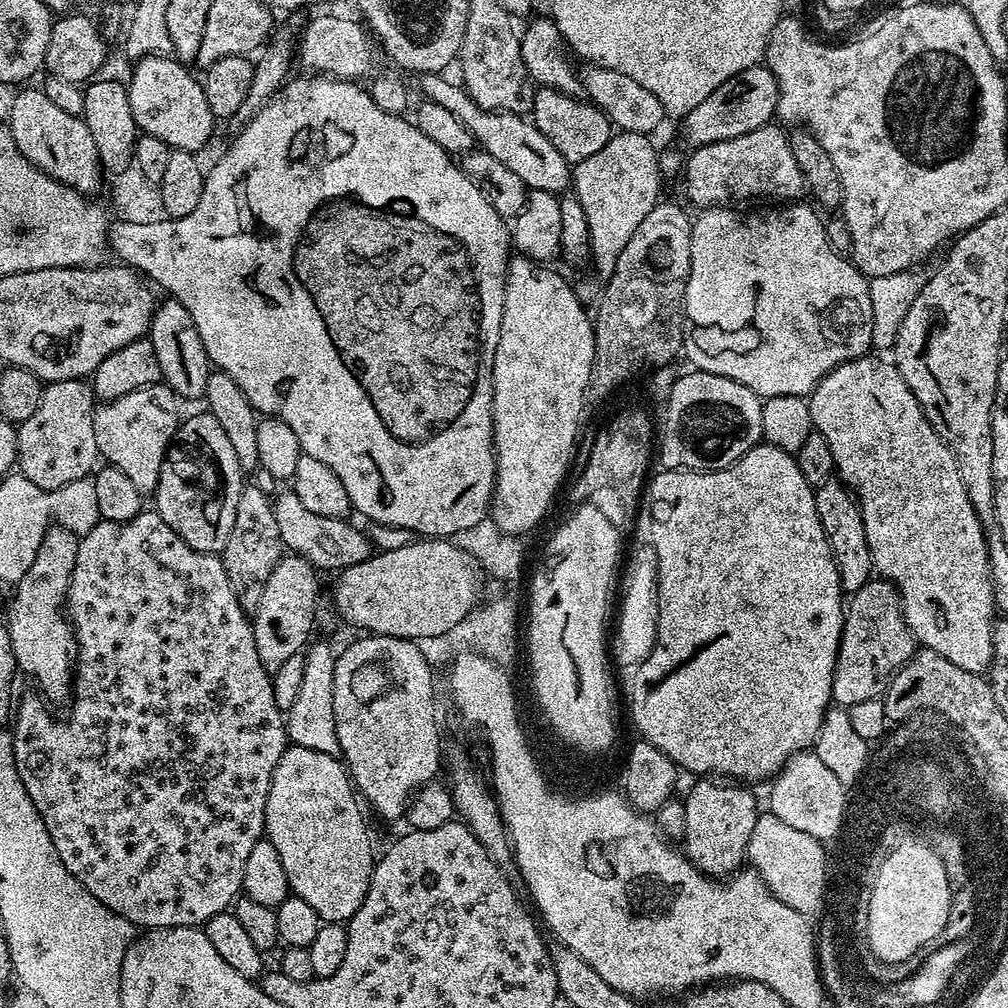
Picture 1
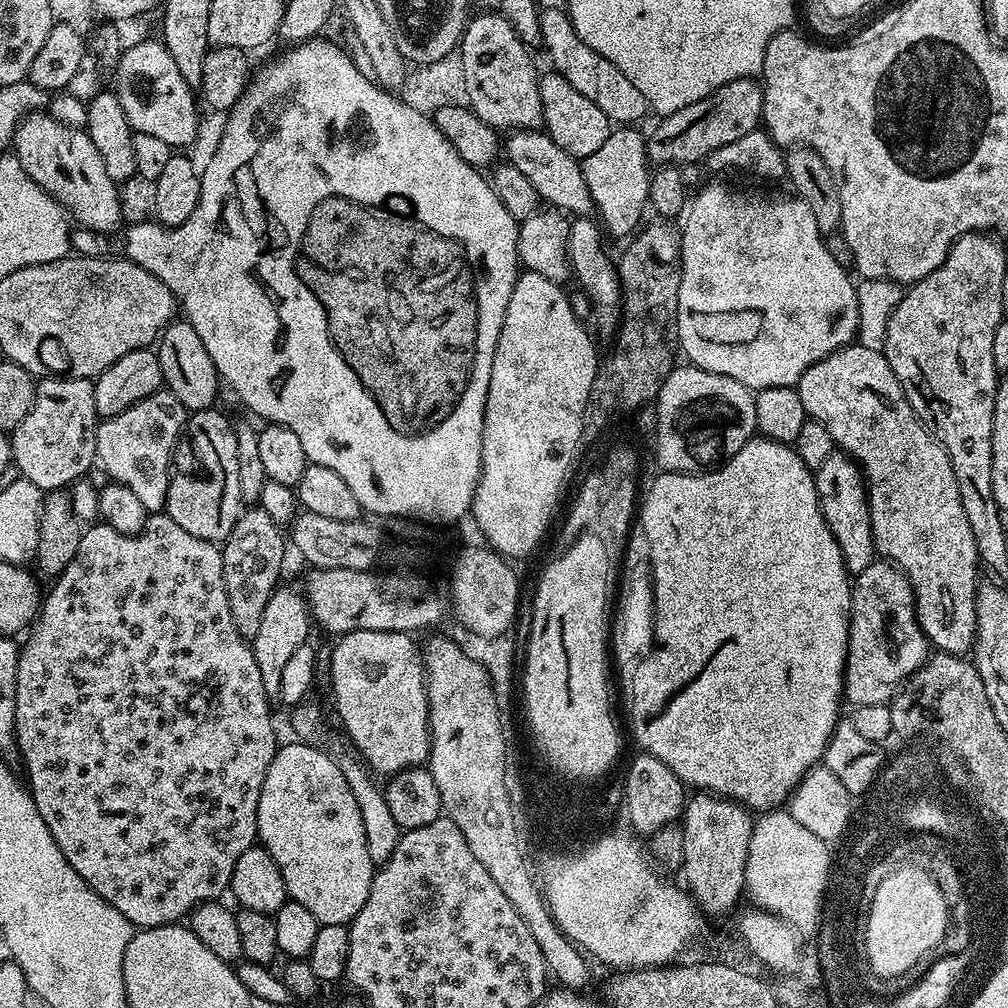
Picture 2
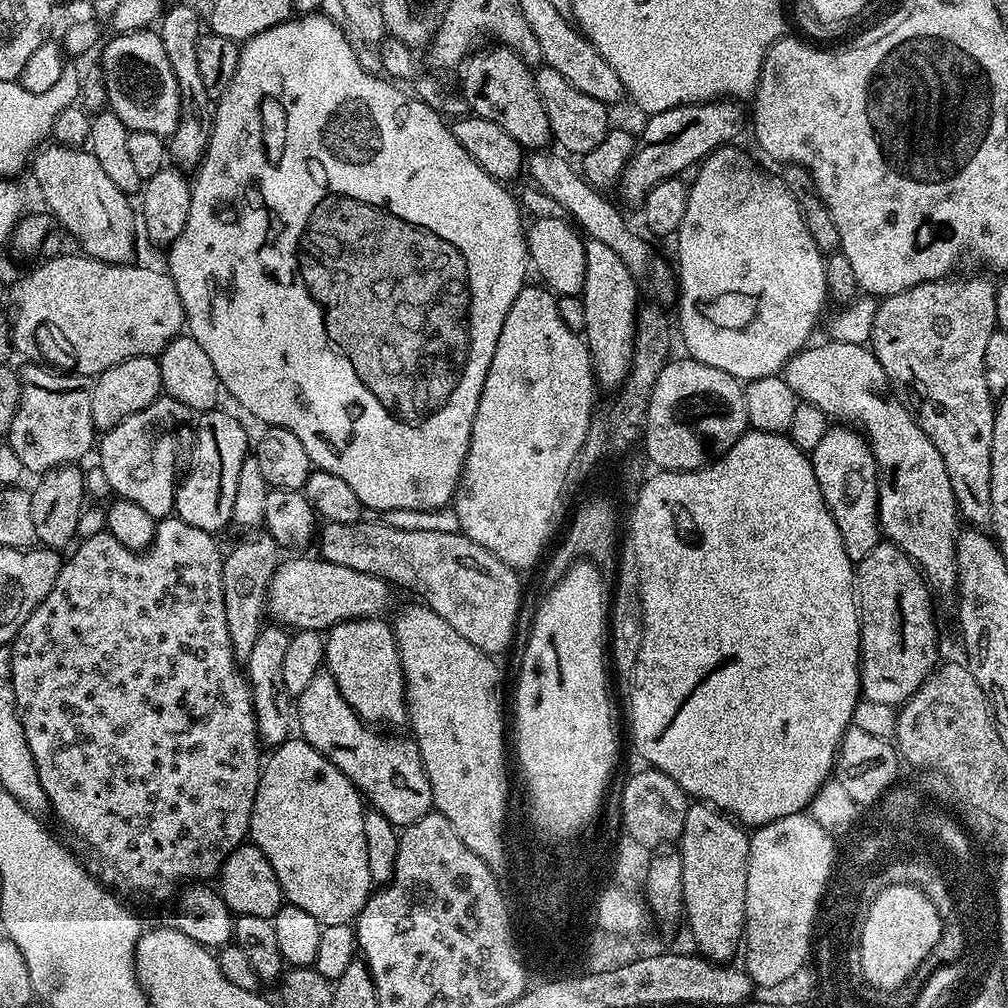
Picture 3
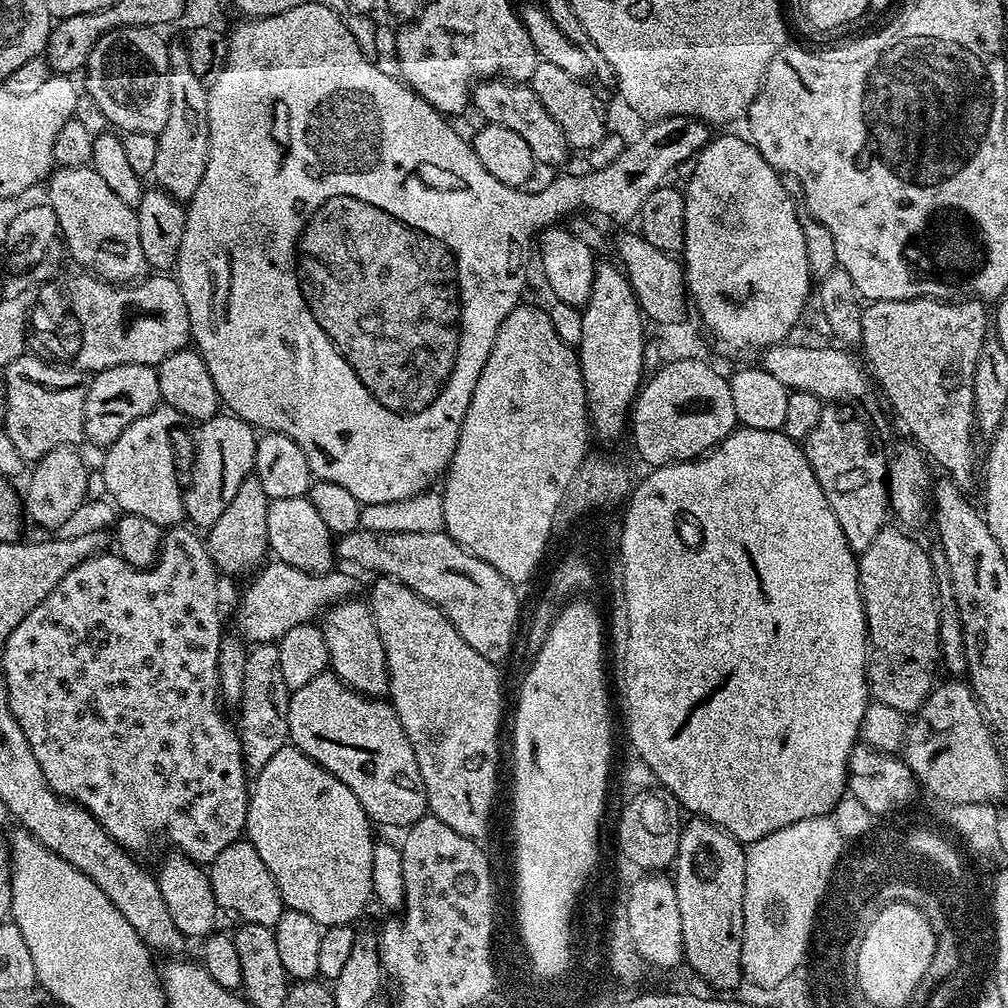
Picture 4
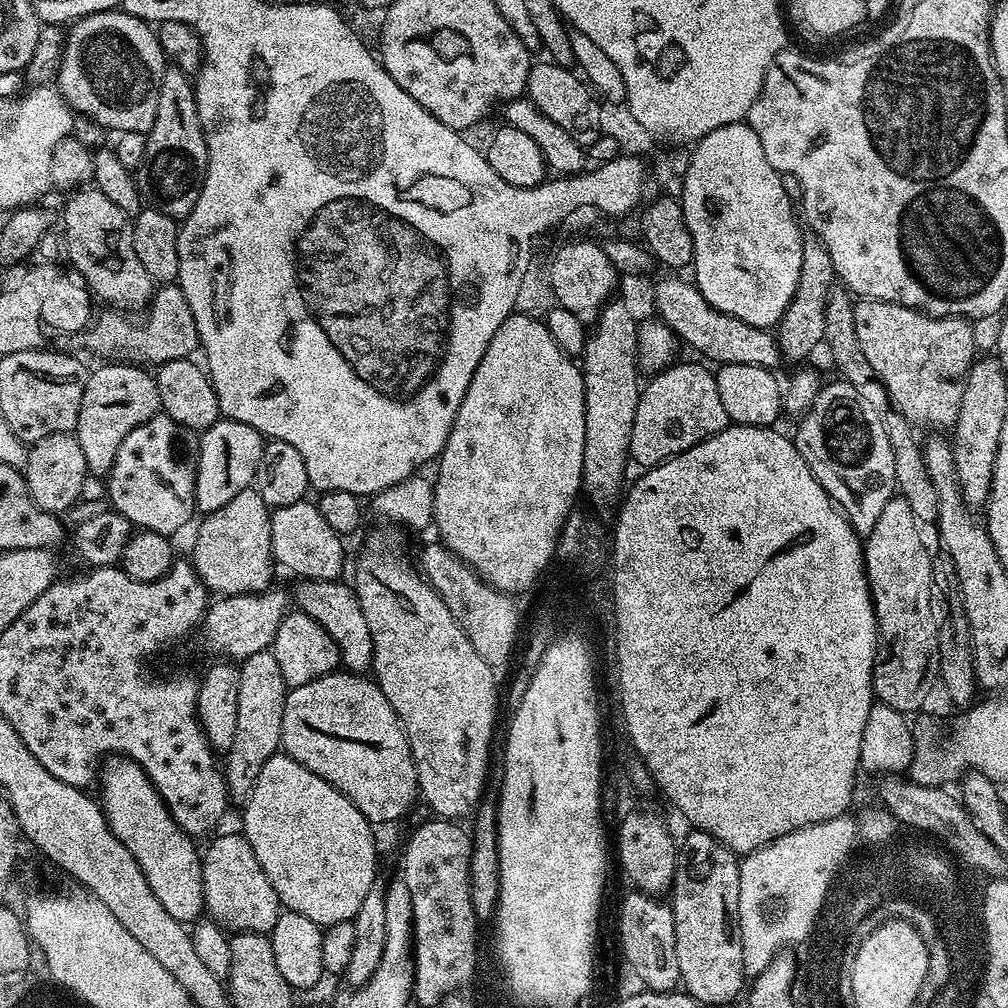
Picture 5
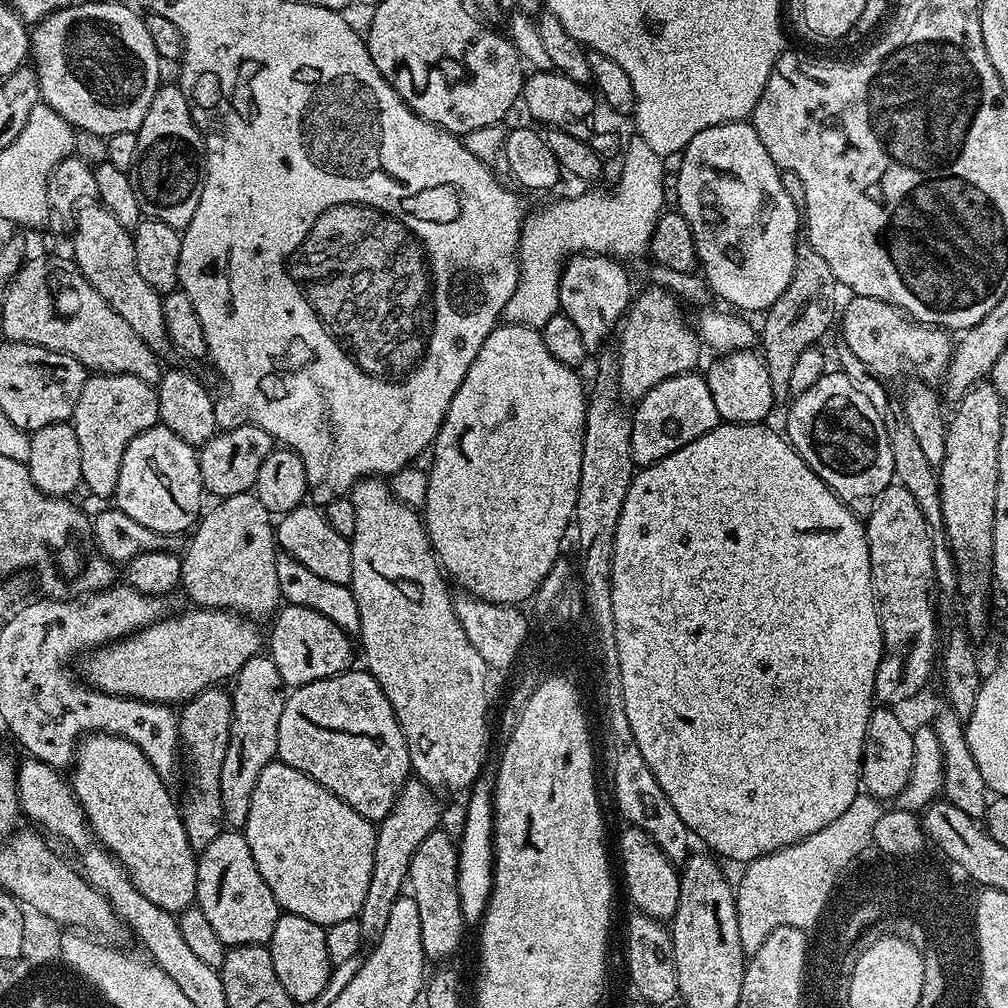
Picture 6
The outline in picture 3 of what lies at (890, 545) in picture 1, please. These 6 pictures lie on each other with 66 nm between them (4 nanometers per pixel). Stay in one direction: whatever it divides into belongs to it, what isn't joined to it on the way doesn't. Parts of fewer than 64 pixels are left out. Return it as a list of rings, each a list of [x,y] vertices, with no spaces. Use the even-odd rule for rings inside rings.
[[[831,338],[825,341],[825,344],[813,343],[811,346],[806,346],[801,352],[789,358],[782,373],[785,382],[794,390],[797,401],[822,410],[828,416],[829,421],[854,428],[864,437],[876,459],[880,477],[878,514],[883,539],[901,548],[920,567],[933,593],[955,593],[958,588],[956,583],[958,513],[954,490],[950,486],[950,474],[946,470],[946,462],[942,462],[942,454],[938,454],[934,442],[926,438],[926,434],[917,426],[911,412],[900,401],[899,396],[892,391],[892,384],[886,378],[886,370],[882,370],[882,362],[878,362],[871,347]]]

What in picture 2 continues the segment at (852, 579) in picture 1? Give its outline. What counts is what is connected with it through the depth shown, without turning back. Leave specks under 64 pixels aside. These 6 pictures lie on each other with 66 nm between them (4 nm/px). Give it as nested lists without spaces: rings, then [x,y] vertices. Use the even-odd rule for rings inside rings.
[[[833,450],[830,458],[822,462],[820,468],[815,469],[816,493],[822,514],[826,518],[826,526],[830,526],[830,534],[838,542],[838,550],[842,550],[842,558],[846,570],[855,574],[866,570],[878,553],[872,537],[872,523],[870,522],[870,506],[868,505],[868,486],[860,465],[850,456],[839,450]]]

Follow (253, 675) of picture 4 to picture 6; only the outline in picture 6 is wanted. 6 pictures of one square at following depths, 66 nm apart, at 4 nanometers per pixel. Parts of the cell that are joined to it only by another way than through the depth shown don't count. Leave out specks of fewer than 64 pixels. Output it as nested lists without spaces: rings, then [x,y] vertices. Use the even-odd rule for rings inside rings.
[[[271,655],[251,656],[234,677],[236,685],[230,688],[232,697],[232,721],[230,742],[226,746],[226,758],[222,762],[220,793],[222,810],[227,827],[242,830],[250,814],[250,798],[254,786],[258,786],[258,774],[277,759],[278,718],[282,718],[282,706],[286,699],[286,685],[274,666]]]

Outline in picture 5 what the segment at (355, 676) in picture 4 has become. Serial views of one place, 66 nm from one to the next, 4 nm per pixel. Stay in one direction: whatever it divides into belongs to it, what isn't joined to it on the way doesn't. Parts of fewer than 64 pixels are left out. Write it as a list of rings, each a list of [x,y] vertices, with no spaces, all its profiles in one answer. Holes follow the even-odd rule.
[[[301,579],[294,592],[294,604],[299,611],[305,612],[314,622],[318,622],[336,640],[340,651],[340,663],[353,674],[364,674],[372,666],[372,639],[370,626],[366,626],[366,618],[362,614],[360,600],[356,596],[355,587],[342,584],[339,579],[332,581]]]

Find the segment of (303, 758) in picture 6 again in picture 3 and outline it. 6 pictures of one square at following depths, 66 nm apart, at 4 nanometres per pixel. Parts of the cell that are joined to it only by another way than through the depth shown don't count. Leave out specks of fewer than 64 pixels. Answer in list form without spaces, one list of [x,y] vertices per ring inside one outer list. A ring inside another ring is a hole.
[[[322,670],[317,676],[310,678],[310,686],[306,686],[306,690],[302,690],[302,694],[295,697],[294,720],[298,725],[298,732],[300,728],[299,735],[303,740],[310,746],[314,746],[318,754],[334,762],[334,766],[338,766],[338,770],[342,770],[342,774],[350,778],[350,782],[359,790],[361,797],[397,829],[409,828],[411,824],[433,811],[430,778],[427,777],[423,760],[415,743],[407,738],[395,744],[392,740],[383,740],[382,737],[375,736],[372,733],[375,731],[361,720],[360,715],[346,702],[346,698],[342,698],[334,678],[327,670]]]

